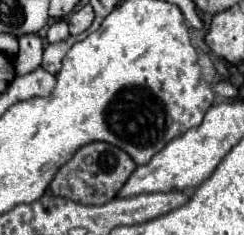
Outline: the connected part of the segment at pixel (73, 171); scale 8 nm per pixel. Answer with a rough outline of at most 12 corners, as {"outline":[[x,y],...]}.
{"outline":[[111,143],[81,147],[49,189],[83,205],[117,197],[133,159]]}

